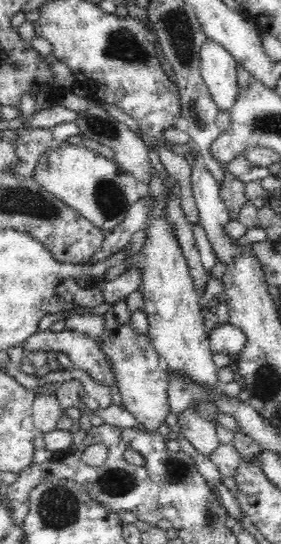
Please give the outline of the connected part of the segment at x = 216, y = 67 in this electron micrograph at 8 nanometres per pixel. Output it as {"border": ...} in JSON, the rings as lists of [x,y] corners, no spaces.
{"border":[[[211,39],[203,43],[199,51],[201,75],[222,112],[230,112],[238,98],[237,62],[223,47]]]}

